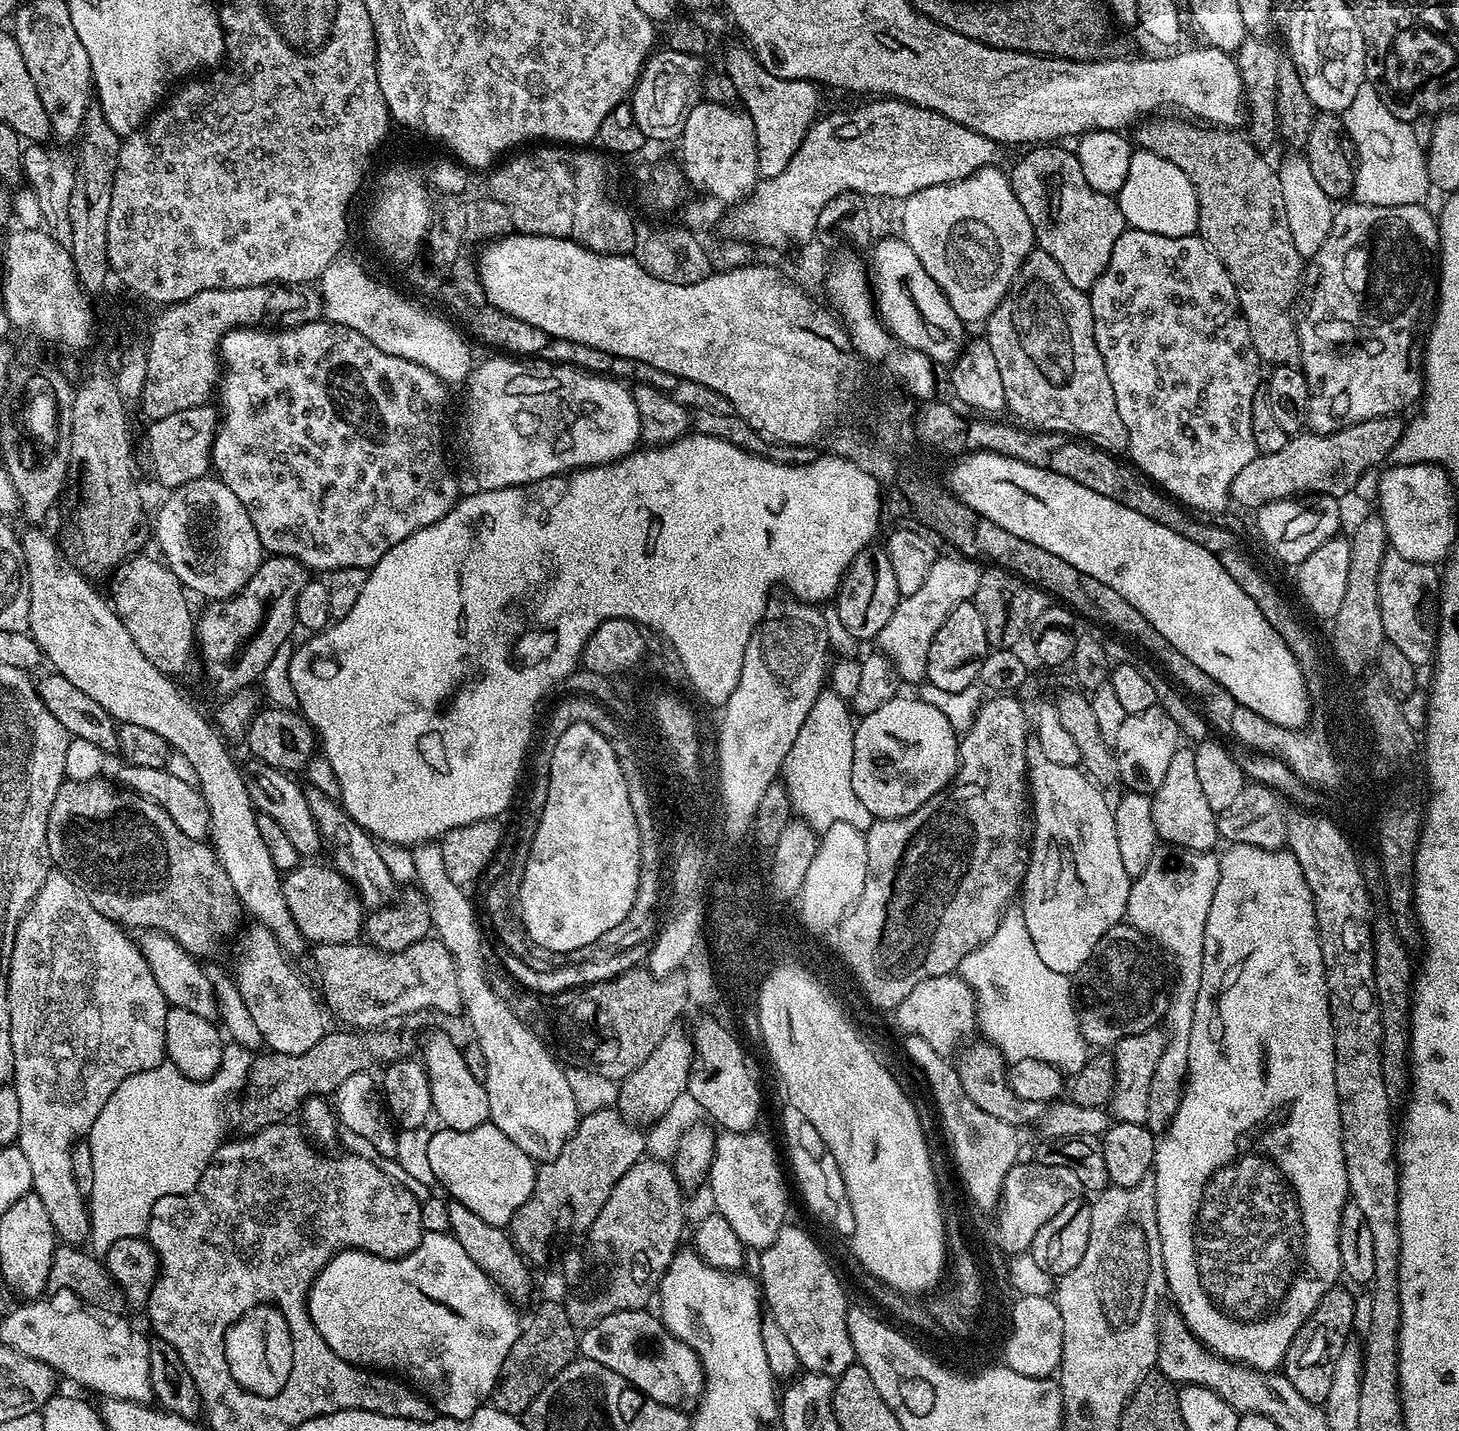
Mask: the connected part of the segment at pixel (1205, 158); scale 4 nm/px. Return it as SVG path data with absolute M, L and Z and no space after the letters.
M1160 118L1145 119L1135 129L1135 143L1143 151L1174 162L1190 178L1198 202L1198 235L1228 267L1254 350L1265 365L1299 365L1293 308L1300 292L1302 257L1290 238L1279 171L1239 131L1205 126L1188 118L1156 119Z

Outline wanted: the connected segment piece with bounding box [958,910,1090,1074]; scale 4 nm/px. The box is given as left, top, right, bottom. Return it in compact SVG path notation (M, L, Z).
M1005 911L1000 925L989 940L975 948L966 958L962 958L958 969L960 979L965 980L972 993L976 995L976 1018L979 1031L984 1031L983 1039L993 1044L1003 1054L1005 1061L1034 1058L1060 1069L1065 1074L1074 1074L1090 1055L1090 1045L1085 1042L1080 1027L1076 1024L1076 1005L1074 1003L1074 984L1071 979L1046 966L1030 942L1030 930L1026 930L1023 911Z

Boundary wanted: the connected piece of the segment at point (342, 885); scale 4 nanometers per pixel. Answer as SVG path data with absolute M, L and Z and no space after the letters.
M304 862L283 877L282 887L286 906L292 915L292 921L304 935L305 941L316 944L350 943L359 941L360 927L365 927L366 911L353 885L336 871L335 867L324 864Z

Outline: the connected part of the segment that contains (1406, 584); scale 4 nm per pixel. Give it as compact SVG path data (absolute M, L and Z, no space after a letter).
M1389 550L1382 558L1382 570L1378 570L1378 606L1382 610L1382 630L1387 643L1398 646L1406 658L1417 666L1431 665L1434 660L1434 624L1428 621L1428 612L1424 609L1424 599L1428 591L1439 589L1442 583L1437 569L1430 564L1419 564L1410 558L1402 558L1402 554Z

